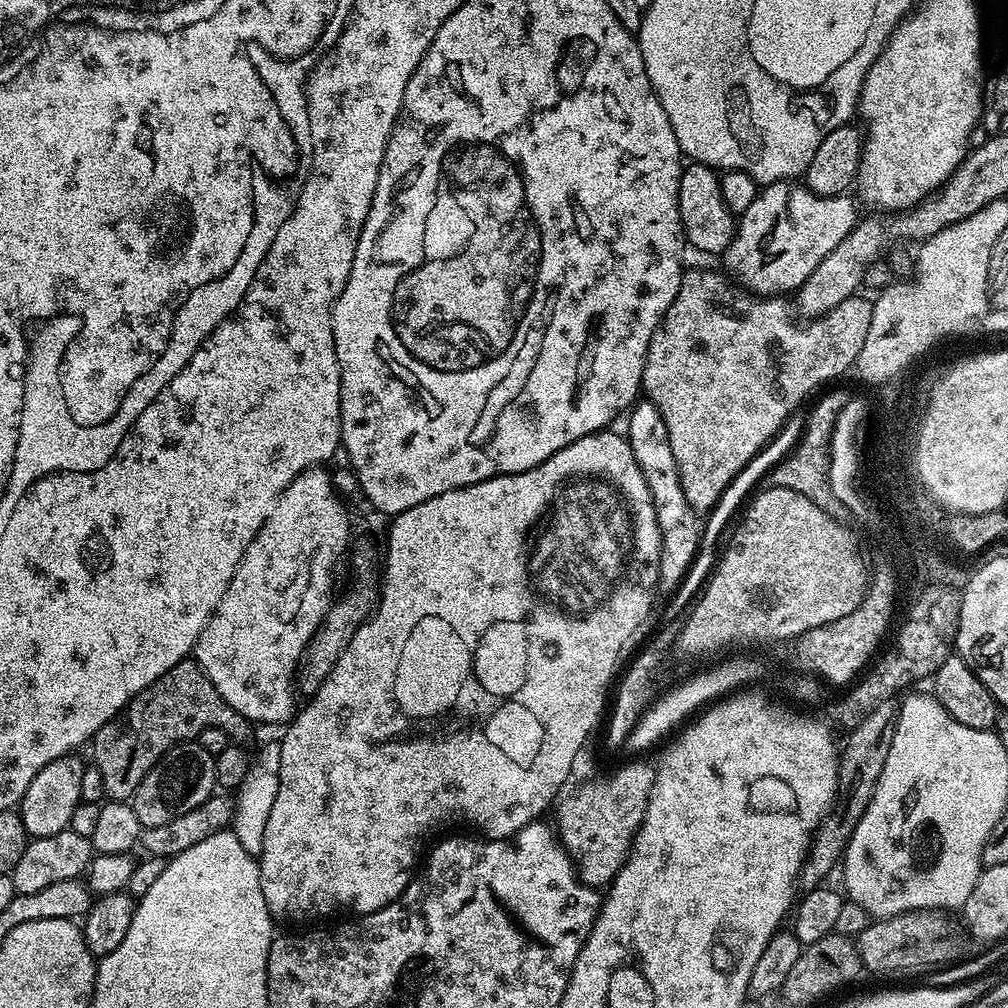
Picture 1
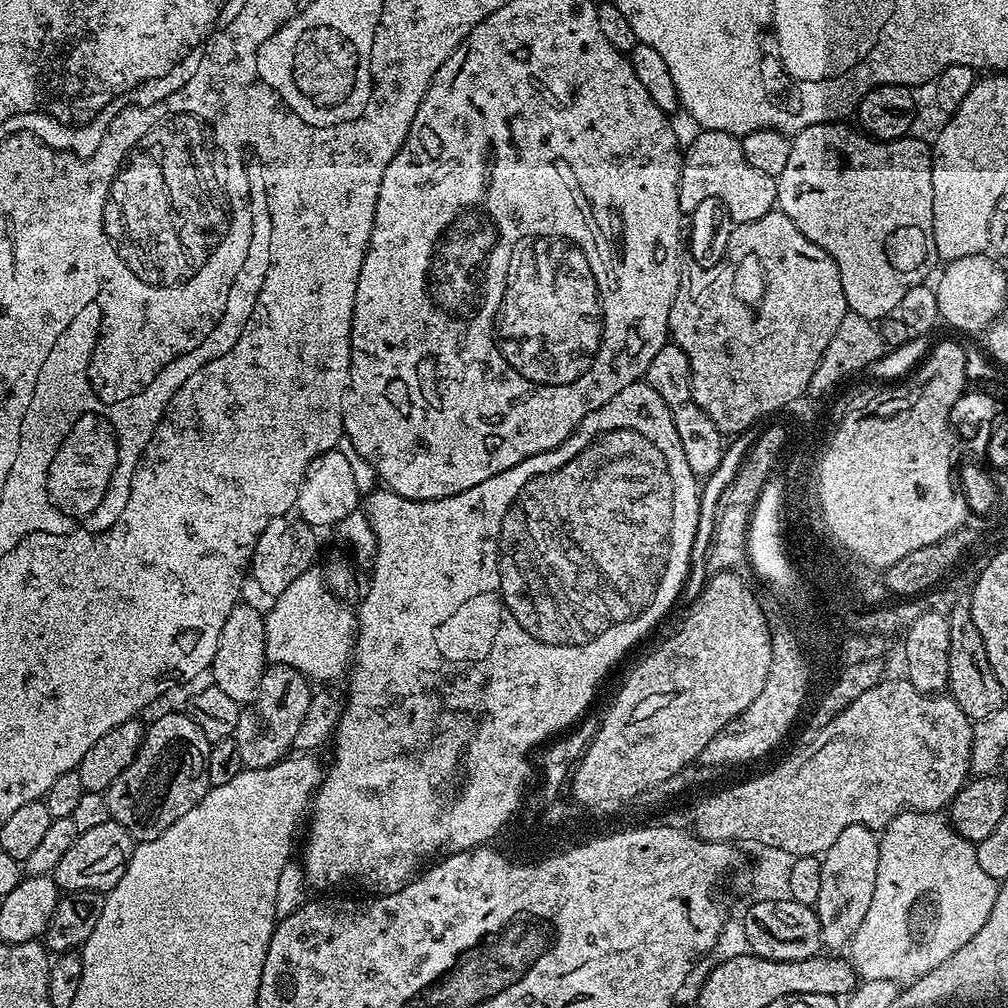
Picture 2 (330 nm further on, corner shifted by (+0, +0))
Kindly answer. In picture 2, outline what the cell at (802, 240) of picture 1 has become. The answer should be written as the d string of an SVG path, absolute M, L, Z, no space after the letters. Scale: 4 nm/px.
M833 122L818 126L806 126L806 130L797 132L792 136L790 158L787 160L785 168L782 169L782 174L776 177L776 208L782 214L786 214L786 218L790 218L790 222L794 222L794 226L798 226L798 230L802 230L802 234L806 234L806 238L810 238L810 242L814 242L814 246L826 250L828 257L838 266L849 309L858 313L862 318L880 322L891 317L897 311L902 298L905 297L906 292L911 287L925 283L929 279L927 270L920 267L923 266L928 252L933 251L934 182L932 181L932 149L927 139L873 140L863 131L857 130L855 127L853 127L854 129L847 128L846 125L847 123L844 122Z

